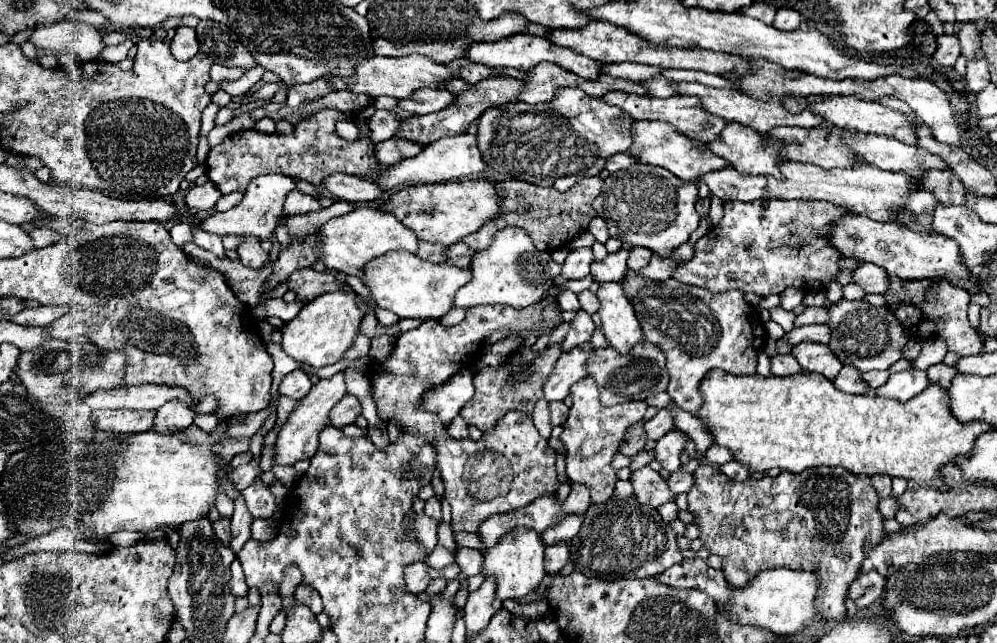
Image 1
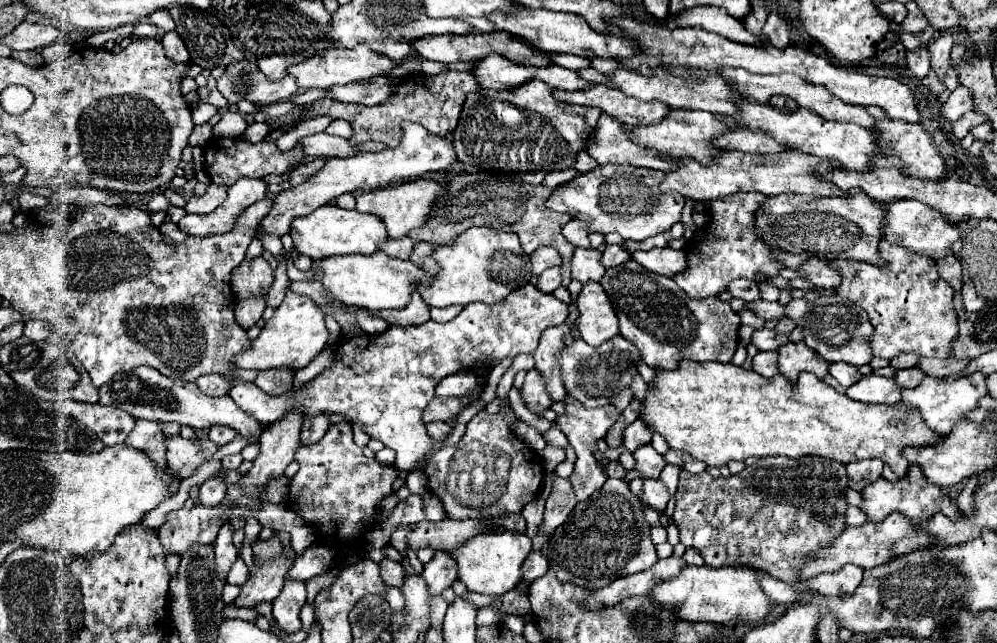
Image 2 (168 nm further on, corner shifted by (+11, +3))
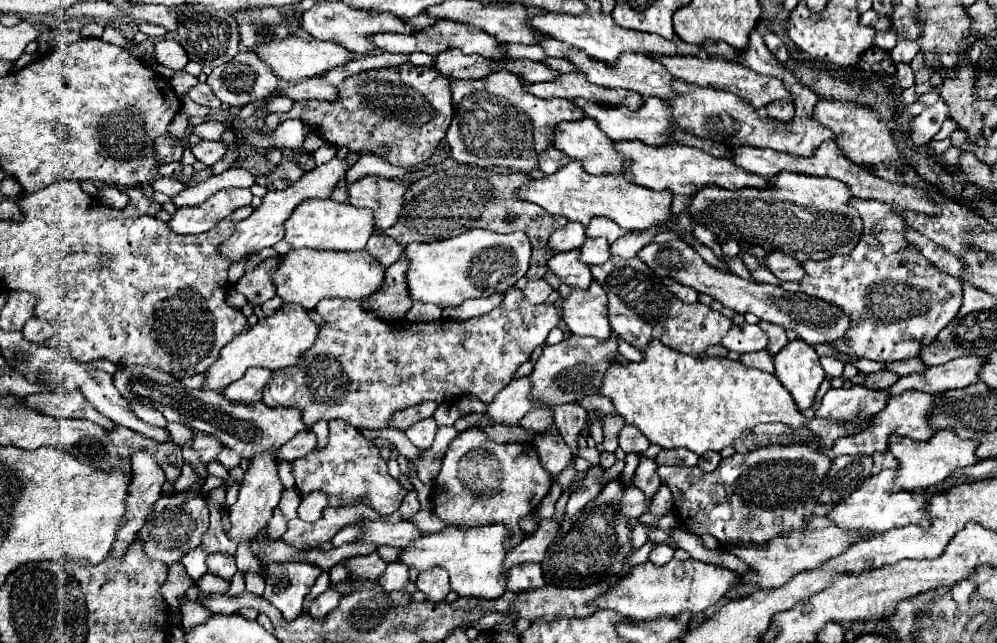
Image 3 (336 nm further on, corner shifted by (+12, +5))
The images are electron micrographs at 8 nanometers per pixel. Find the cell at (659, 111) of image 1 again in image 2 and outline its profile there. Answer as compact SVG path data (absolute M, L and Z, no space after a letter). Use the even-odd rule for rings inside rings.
M591 85L583 91L559 91L553 89L553 97L563 103L597 107L605 115L615 117L625 125L653 125L667 117L669 109L661 101L641 101L625 95L619 89L609 89L607 85Z

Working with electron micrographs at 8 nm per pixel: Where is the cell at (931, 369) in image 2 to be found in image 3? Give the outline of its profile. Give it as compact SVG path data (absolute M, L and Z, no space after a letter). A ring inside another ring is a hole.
M902 359L902 361L892 361L886 363L888 371L894 371L898 375L910 375L910 373L918 373L918 371L926 371L926 365L920 359Z

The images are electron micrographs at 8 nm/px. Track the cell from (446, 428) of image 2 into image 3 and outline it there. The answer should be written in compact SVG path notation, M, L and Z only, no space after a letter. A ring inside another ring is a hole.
M430 417L430 419L422 419L418 421L416 425L412 425L410 429L406 429L406 437L418 447L418 449L430 449L434 437L436 437L436 431L438 431L438 425L436 421Z

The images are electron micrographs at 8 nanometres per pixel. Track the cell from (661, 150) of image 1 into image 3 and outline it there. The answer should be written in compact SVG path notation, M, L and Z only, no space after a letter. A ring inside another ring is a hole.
M584 117L582 121L574 123L560 123L554 131L554 147L572 159L580 159L584 163L584 171L592 175L618 173L618 167L622 167L622 155L614 151L614 141L608 139L590 117Z

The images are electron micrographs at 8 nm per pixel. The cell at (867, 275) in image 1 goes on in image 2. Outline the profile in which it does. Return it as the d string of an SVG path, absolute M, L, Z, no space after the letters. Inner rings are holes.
M809 257L807 261L803 261L797 273L801 279L809 281L819 289L833 289L835 285L839 285L839 273L829 269L829 265L817 257Z

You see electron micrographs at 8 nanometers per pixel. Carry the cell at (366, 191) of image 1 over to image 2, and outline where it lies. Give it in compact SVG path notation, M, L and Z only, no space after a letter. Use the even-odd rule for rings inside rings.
M317 157L317 159L313 159L313 161L309 161L309 163L303 163L303 165L297 165L297 167L293 167L291 171L289 171L289 183L295 187L295 185L299 185L301 181L305 181L307 177L311 177L311 175L315 175L319 169L321 169L321 165L325 163L325 159L323 157Z

